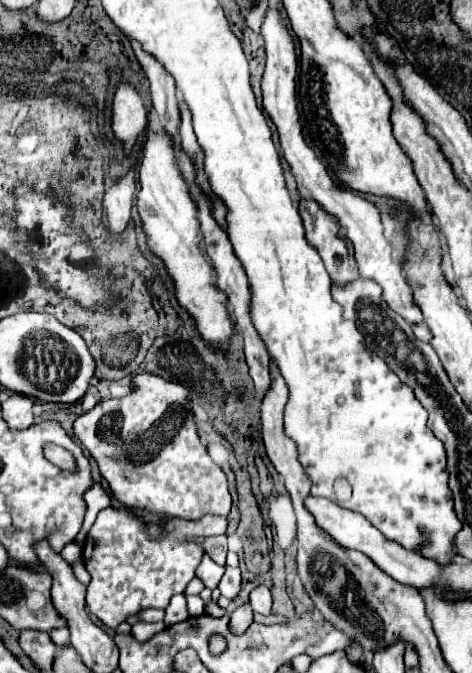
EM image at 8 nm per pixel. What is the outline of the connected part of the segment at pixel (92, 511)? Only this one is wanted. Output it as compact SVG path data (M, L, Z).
M93 481L93 483L91 483L91 487L83 493L83 499L85 499L85 503L87 503L87 513L85 513L85 519L83 519L83 527L81 527L79 535L75 537L75 543L77 543L79 547L83 545L87 531L89 531L89 529L91 529L91 525L95 523L97 513L99 513L101 509L105 509L105 507L113 505L111 497L107 495L107 491L103 489L103 485L101 485L99 481Z

